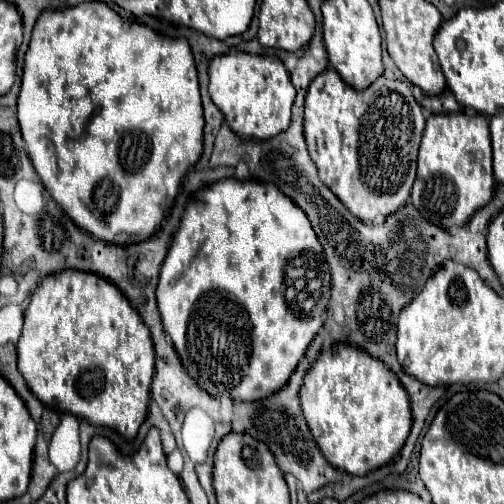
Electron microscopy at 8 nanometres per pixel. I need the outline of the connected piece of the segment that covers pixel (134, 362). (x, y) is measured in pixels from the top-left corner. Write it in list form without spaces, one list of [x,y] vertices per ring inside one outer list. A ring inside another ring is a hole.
[[[63,270],[45,276],[33,292],[25,310],[25,324],[17,342],[19,372],[27,380],[27,386],[43,404],[59,412],[75,412],[79,418],[97,426],[117,430],[125,438],[135,438],[139,426],[147,414],[149,384],[153,378],[155,354],[149,328],[141,316],[131,308],[129,300],[101,276],[81,270]]]

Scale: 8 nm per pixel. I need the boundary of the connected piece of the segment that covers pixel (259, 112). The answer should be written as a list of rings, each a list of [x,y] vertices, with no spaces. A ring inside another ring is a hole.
[[[247,52],[215,56],[209,64],[209,92],[217,108],[225,114],[229,128],[239,138],[269,140],[283,132],[291,122],[295,88],[277,56],[257,56]]]

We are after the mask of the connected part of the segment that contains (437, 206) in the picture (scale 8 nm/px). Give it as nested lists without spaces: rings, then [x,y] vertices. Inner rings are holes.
[[[453,112],[431,114],[419,148],[417,180],[411,190],[411,202],[423,218],[449,230],[463,226],[475,208],[491,200],[495,178],[491,170],[489,124],[483,114]]]

